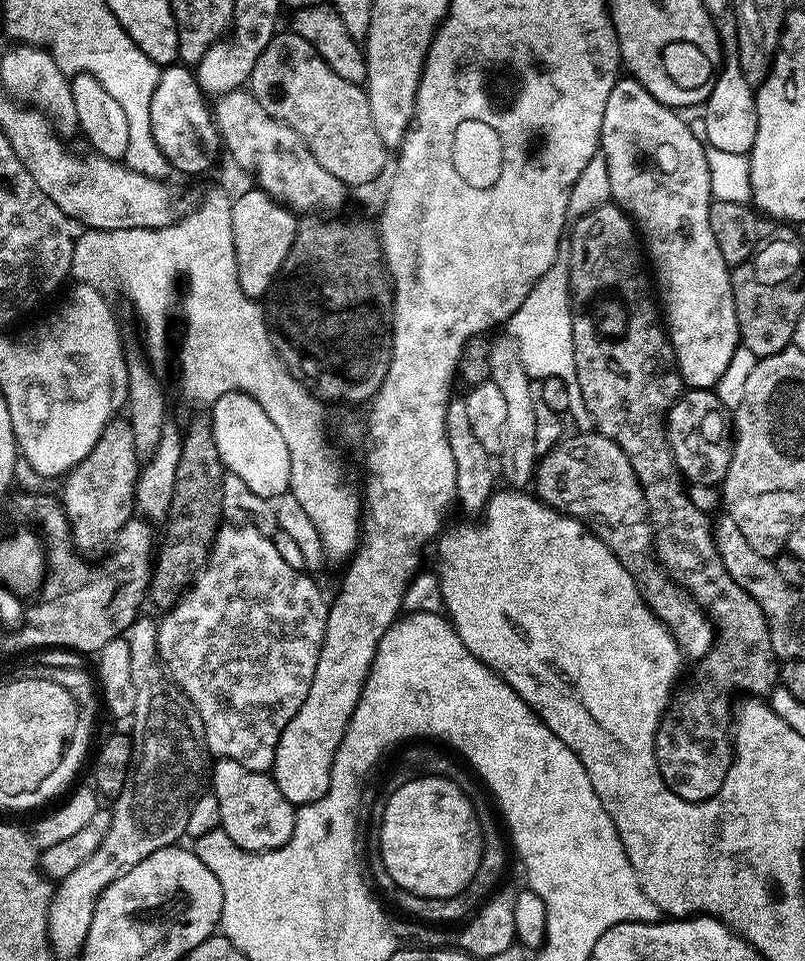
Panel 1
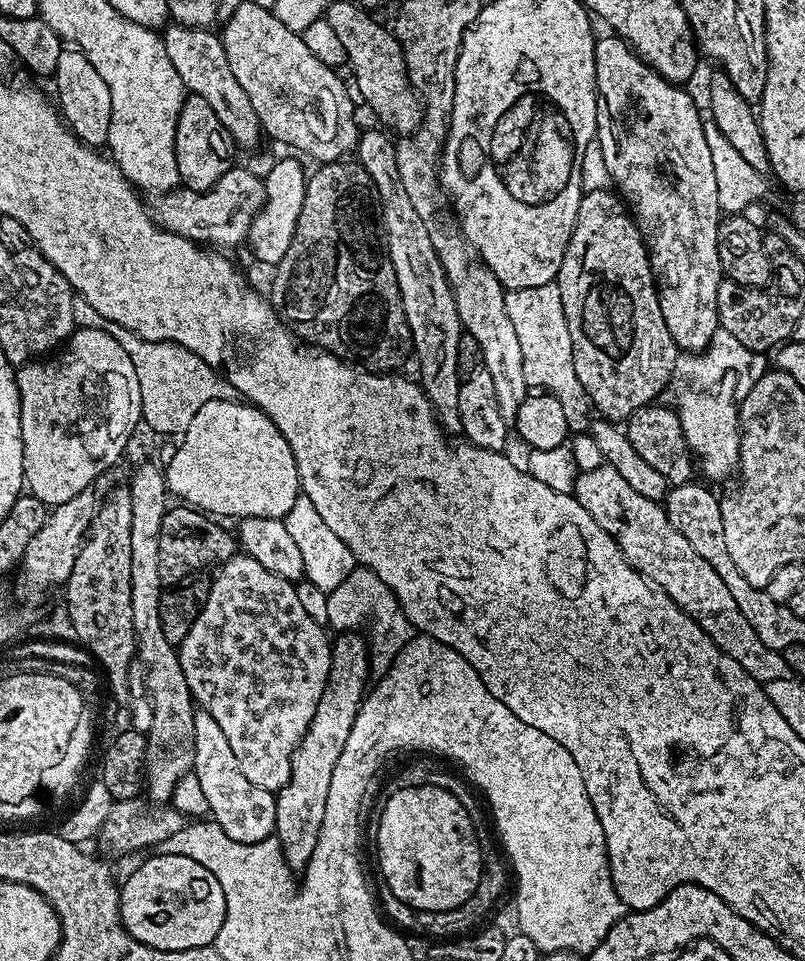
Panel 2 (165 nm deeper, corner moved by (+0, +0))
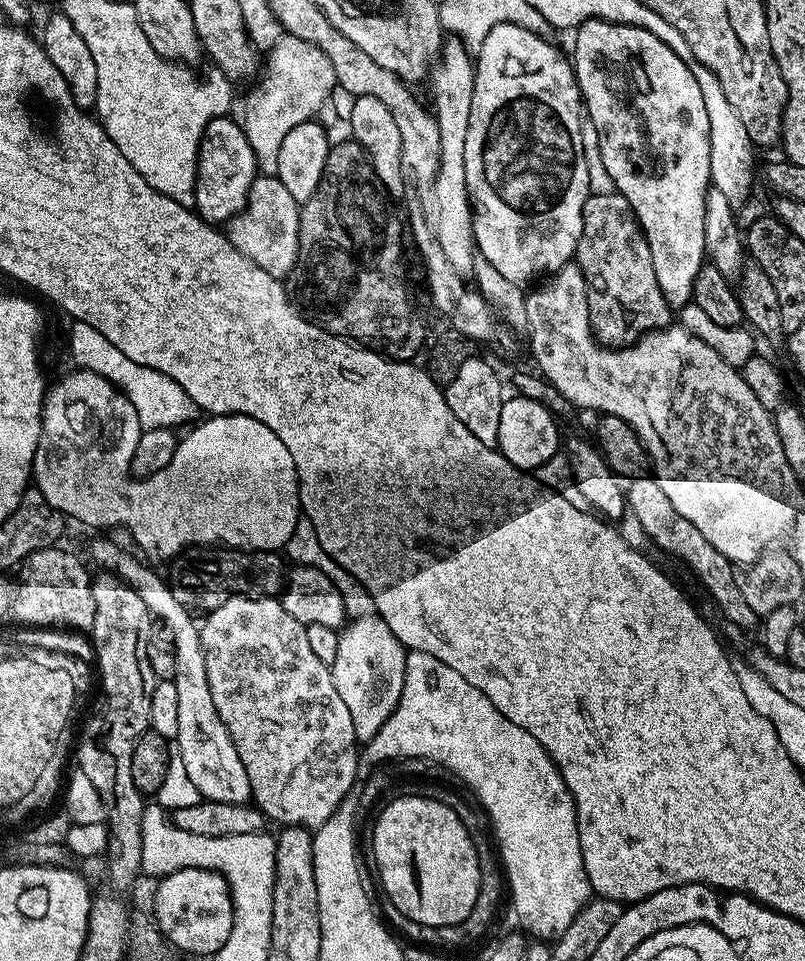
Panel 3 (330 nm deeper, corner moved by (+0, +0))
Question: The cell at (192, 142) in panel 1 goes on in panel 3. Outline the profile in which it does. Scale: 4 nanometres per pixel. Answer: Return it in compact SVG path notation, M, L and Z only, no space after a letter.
M227 115L211 120L202 134L198 150L194 211L213 226L223 225L244 209L250 186L258 174L254 150L250 150L243 127L232 119L231 115Z

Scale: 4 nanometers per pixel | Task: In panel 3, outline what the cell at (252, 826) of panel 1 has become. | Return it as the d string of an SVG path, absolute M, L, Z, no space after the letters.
M96 540L92 544L92 556L104 567L101 569L119 576L136 591L138 598L142 598L142 602L146 602L153 617L157 621L164 620L163 627L173 638L173 644L176 647L174 650L175 665L177 666L175 681L178 686L178 734L174 738L174 746L178 750L182 750L182 762L186 765L186 770L190 774L191 780L194 781L194 786L198 786L201 797L206 800L234 802L235 804L249 803L252 800L250 778L246 778L246 766L242 766L242 758L238 758L238 750L218 714L218 706L214 706L214 697L210 694L210 682L206 678L206 654L202 650L197 621L192 621L195 620L193 613L184 608L182 602L178 602L178 598L174 598L172 585L168 583L167 579L163 575L159 576L150 565L143 564L139 560L139 558L141 559L139 555L136 557L131 556L128 552L123 552L112 540Z

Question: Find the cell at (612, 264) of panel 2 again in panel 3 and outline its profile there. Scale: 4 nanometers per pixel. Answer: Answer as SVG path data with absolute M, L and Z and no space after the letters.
M614 191L610 194L598 194L597 196L589 195L588 201L585 202L584 209L582 210L582 238L576 247L574 262L582 270L584 281L586 282L586 290L588 291L588 313L590 314L592 332L605 348L624 348L628 344L636 343L645 332L658 328L667 328L673 323L673 309L666 302L666 298L658 286L658 278L654 278L654 262L650 258L650 246L646 242L644 231L640 229L640 223L636 220L636 215L630 206L630 202L626 202L626 198L622 198L620 192Z

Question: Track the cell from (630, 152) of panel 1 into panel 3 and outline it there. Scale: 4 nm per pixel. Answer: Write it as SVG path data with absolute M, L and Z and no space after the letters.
M588 20L575 29L574 36L576 45L570 51L570 59L576 73L576 85L580 87L587 119L592 120L598 130L598 146L606 174L610 174L616 191L630 202L650 246L654 278L658 278L658 286L669 306L679 310L691 301L694 278L698 278L698 270L706 263L704 219L712 175L710 118L706 118L702 90L686 62L682 62L662 38L654 38L650 30L605 20Z

